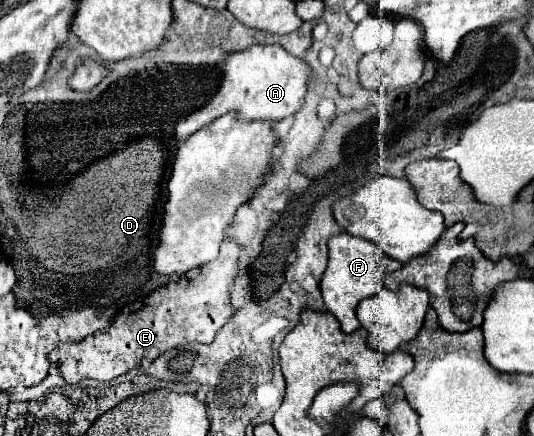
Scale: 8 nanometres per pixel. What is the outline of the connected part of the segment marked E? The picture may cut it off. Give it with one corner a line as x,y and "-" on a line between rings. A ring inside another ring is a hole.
225,241
215,261
187,271
175,283
153,291
141,303
133,305
133,309
123,307
109,331
93,333
85,341
69,347
59,347
49,355
51,363
59,363
61,375
71,385
81,379
111,381
127,373
131,367
139,367
143,359
153,361
169,349
183,347
187,343
211,343
215,333
237,311
231,303
231,287
239,277
239,253
241,249
237,243
-
155,305
161,309
153,309

